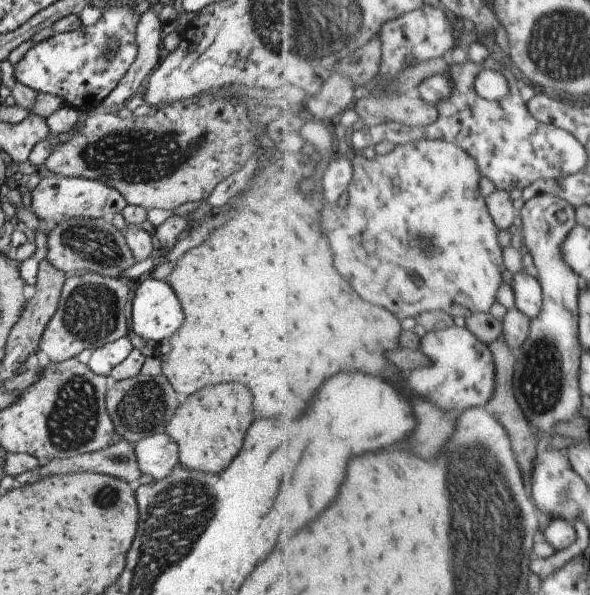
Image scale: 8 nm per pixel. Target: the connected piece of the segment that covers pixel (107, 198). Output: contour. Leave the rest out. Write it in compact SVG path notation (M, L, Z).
M55 174L40 179L25 200L25 205L31 210L31 213L46 223L48 227L73 217L109 220L112 215L119 213L126 204L124 197L116 189L103 182L79 176L61 177Z

